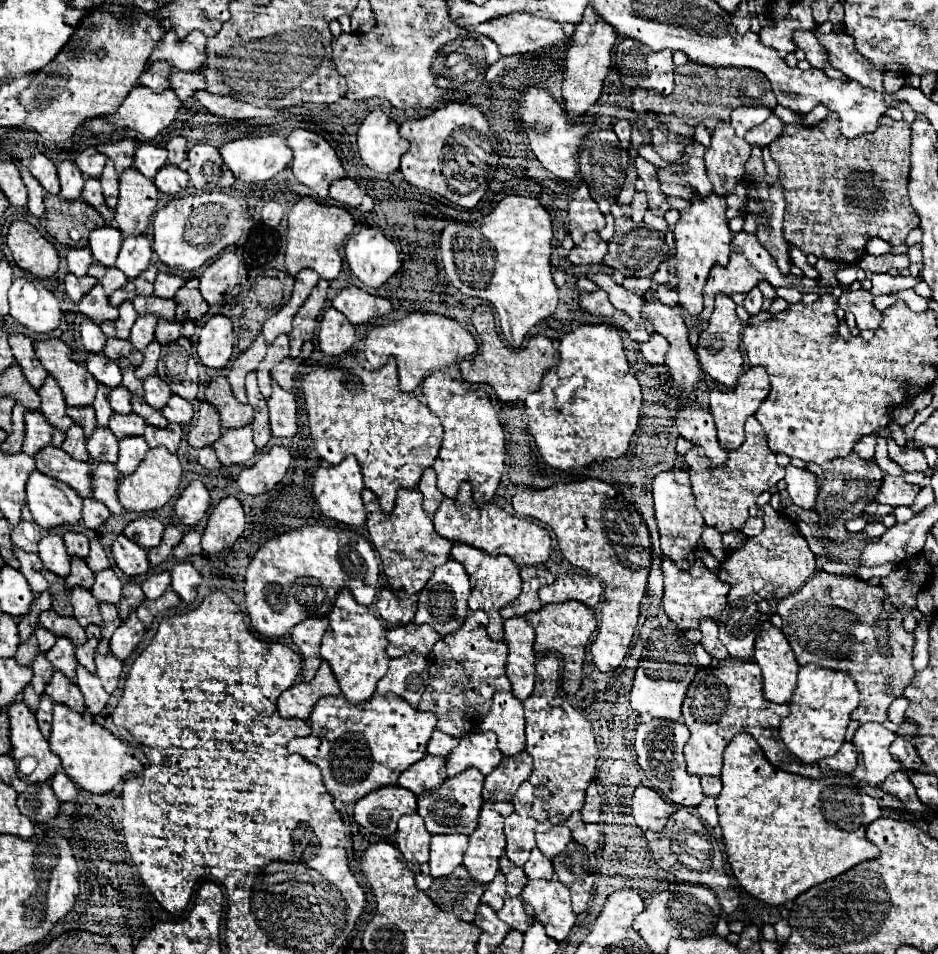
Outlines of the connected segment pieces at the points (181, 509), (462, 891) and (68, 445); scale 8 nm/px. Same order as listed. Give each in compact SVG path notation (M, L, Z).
M194 480L182 496L176 500L176 516L180 518L182 524L186 526L196 526L208 512L210 508L210 494L206 486L198 480Z
M458 866L450 876L436 878L428 892L438 908L454 912L464 922L472 922L484 894L484 884L478 884L464 866Z
M76 424L66 430L66 440L62 444L62 450L70 454L74 460L80 460L80 462L90 460L88 450L86 450L86 438L82 436L82 428L78 428Z

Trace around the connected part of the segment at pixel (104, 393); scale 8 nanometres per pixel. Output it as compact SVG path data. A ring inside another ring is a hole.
M100 384L98 386L98 392L96 392L96 400L92 404L94 410L96 410L96 422L98 422L100 428L108 428L108 420L112 416L108 394L110 394L110 390L108 388L102 388L102 384Z

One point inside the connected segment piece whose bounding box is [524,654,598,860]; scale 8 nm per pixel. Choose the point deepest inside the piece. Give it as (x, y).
(561, 741)

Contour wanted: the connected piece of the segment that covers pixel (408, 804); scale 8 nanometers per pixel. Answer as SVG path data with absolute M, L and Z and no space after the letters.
M398 786L378 788L354 804L354 820L384 838L396 832L396 822L404 814L416 814L416 796Z

